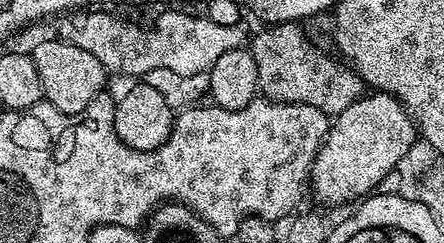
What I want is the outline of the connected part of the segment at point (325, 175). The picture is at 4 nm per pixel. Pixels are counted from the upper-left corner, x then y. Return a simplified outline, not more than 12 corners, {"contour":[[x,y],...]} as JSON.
{"contour":[[366,93],[313,161],[325,202],[364,199],[418,141],[398,98]]}

